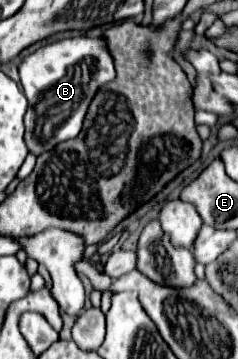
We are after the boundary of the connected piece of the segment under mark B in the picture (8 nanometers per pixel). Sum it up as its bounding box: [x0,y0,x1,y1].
[18,36,114,156]

